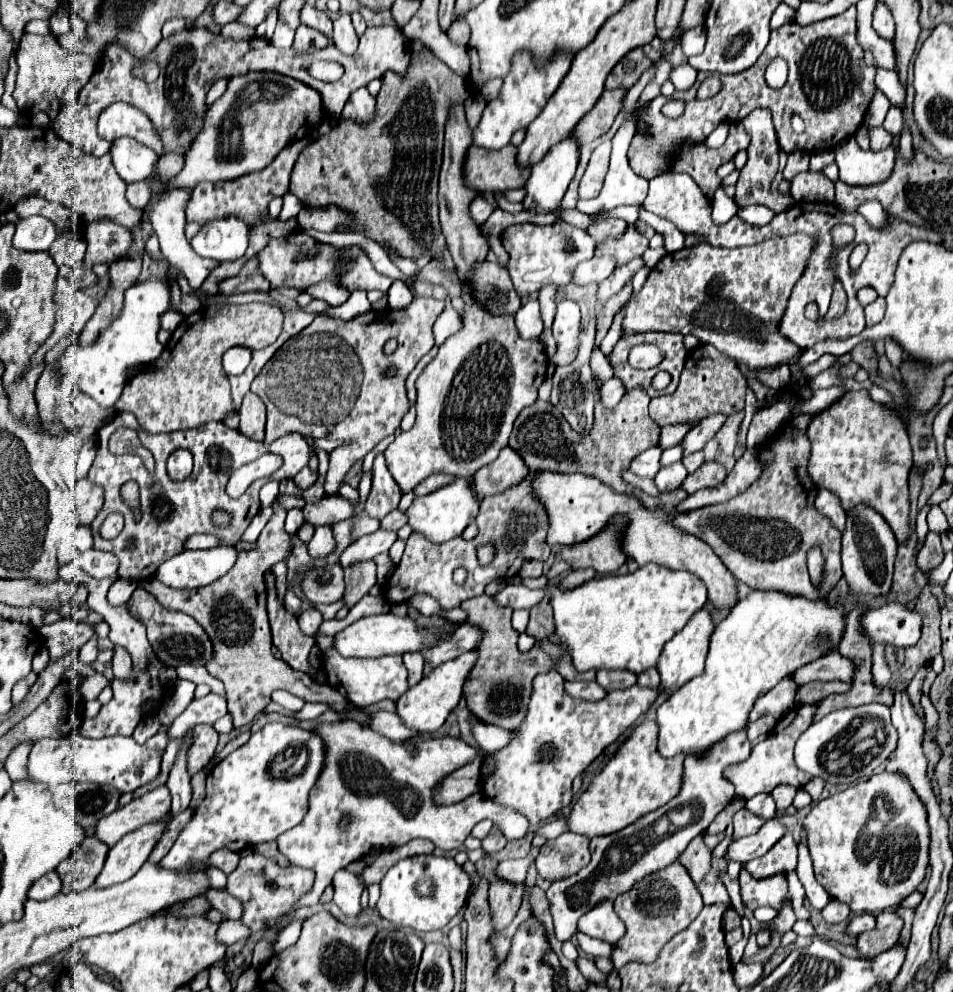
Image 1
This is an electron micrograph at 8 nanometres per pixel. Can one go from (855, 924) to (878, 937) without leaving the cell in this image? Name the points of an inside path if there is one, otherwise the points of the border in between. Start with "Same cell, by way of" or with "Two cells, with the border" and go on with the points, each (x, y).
Two cells, with the border (856, 937), (860, 933), (872, 930), (874, 927), (876, 927), (878, 915)

